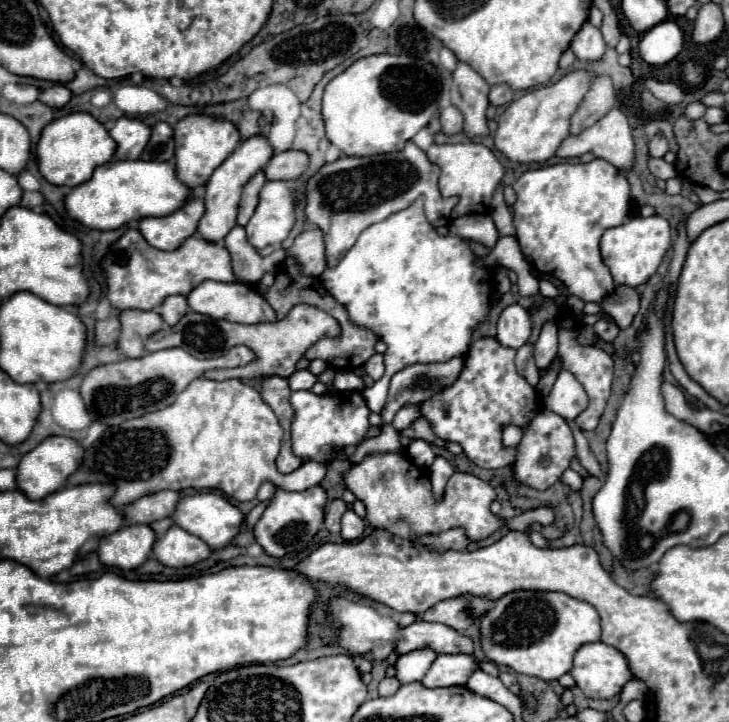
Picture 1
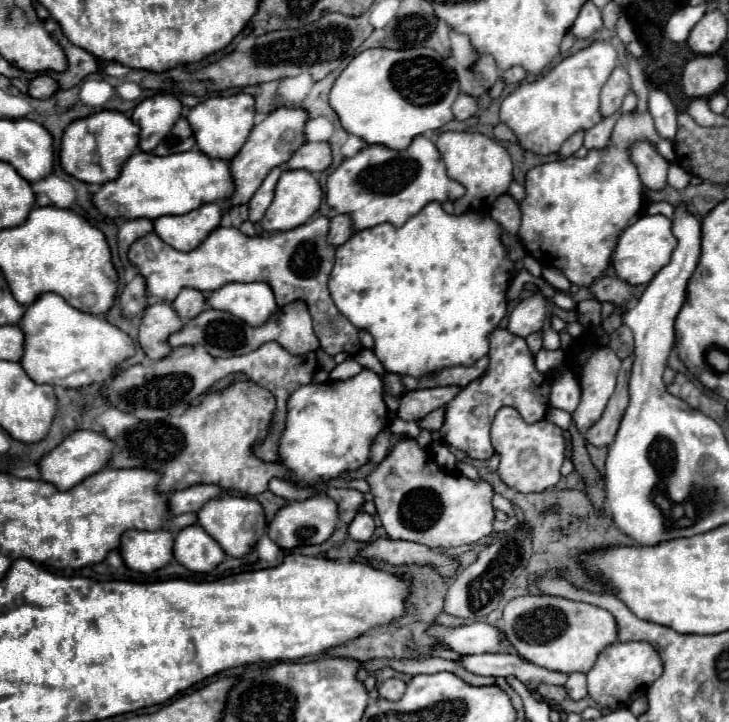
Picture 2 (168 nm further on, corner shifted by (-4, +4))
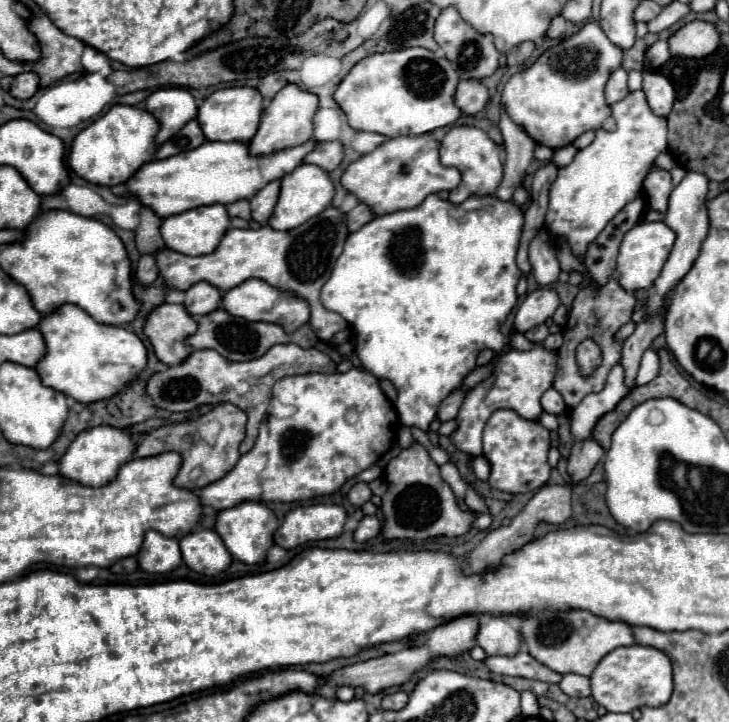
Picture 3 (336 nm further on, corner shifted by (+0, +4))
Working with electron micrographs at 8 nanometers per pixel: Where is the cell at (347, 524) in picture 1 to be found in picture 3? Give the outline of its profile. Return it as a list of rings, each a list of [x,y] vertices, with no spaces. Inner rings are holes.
[[[364,516],[358,522],[358,528],[354,532],[354,540],[356,542],[368,542],[372,538],[376,538],[380,534],[380,522],[376,516]]]

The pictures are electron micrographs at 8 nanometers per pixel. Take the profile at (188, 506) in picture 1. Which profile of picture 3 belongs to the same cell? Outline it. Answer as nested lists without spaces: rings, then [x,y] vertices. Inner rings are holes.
[[[240,502],[232,508],[218,512],[216,522],[214,522],[214,530],[222,538],[224,546],[232,554],[232,558],[236,558],[244,564],[258,564],[264,560],[266,550],[274,544],[274,540],[270,540],[270,536],[274,536],[274,528],[278,528],[278,520],[276,520],[274,512],[268,506],[264,506],[262,502]]]

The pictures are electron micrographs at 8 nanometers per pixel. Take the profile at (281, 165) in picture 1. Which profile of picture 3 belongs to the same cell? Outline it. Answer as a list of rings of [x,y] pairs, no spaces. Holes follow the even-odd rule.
[[[318,142],[312,152],[304,158],[306,164],[316,164],[326,172],[332,172],[342,162],[342,144],[340,142]]]

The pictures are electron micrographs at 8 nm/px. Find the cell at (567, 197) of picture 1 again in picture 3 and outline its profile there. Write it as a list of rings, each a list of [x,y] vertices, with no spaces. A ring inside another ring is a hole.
[[[642,90],[630,92],[624,100],[610,106],[616,130],[596,130],[596,138],[584,150],[578,150],[574,160],[558,168],[558,176],[550,186],[550,204],[544,228],[554,236],[554,242],[564,238],[574,256],[582,258],[588,246],[604,230],[604,226],[628,204],[642,188],[642,180],[656,156],[668,148],[666,118],[654,116],[646,104]]]

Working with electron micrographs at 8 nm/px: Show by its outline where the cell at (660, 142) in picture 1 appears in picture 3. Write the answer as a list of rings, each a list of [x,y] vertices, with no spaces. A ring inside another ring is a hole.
[[[642,68],[642,90],[646,94],[648,106],[656,116],[668,116],[672,110],[672,104],[676,100],[674,86],[668,78],[664,78],[658,72],[652,72],[648,68]]]

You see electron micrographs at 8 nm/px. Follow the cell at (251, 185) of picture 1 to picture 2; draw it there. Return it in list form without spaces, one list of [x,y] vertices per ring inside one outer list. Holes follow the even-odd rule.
[[[274,168],[266,180],[262,182],[262,186],[256,190],[256,194],[252,196],[252,200],[248,202],[248,208],[250,208],[250,222],[258,222],[262,220],[262,216],[266,214],[268,206],[272,204],[272,198],[274,198],[274,190],[276,190],[276,182],[280,178],[282,170],[280,168]]]

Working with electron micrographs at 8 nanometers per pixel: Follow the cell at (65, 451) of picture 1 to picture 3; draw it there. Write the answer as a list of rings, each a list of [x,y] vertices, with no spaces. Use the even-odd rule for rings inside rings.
[[[96,426],[96,428],[80,432],[74,438],[66,454],[60,458],[58,470],[60,470],[60,476],[64,476],[70,482],[96,488],[96,486],[108,484],[114,478],[114,472],[118,472],[118,468],[132,458],[130,452],[134,452],[134,442],[130,434],[112,426]]]

